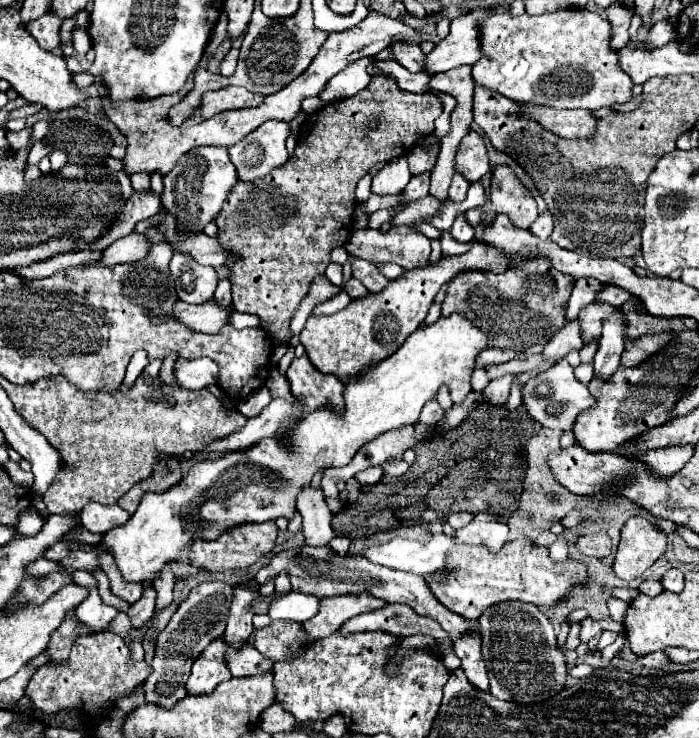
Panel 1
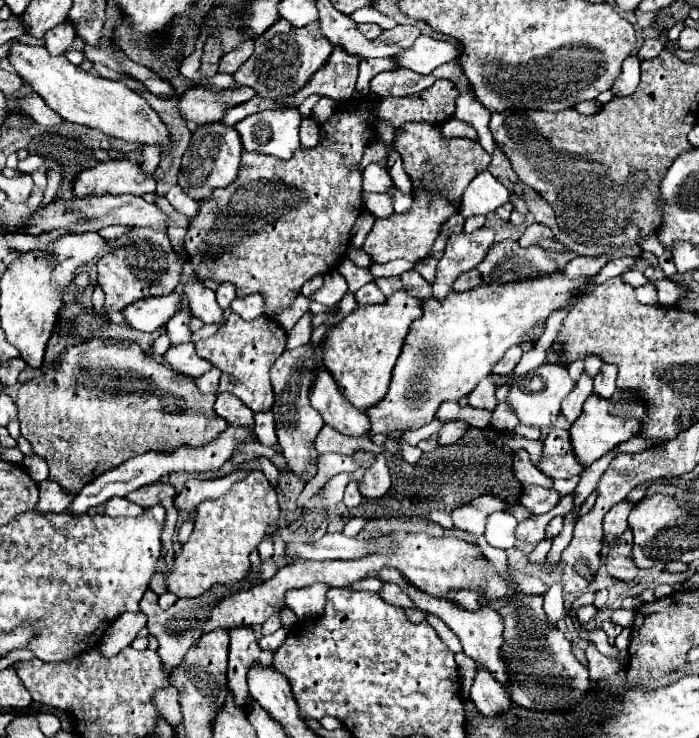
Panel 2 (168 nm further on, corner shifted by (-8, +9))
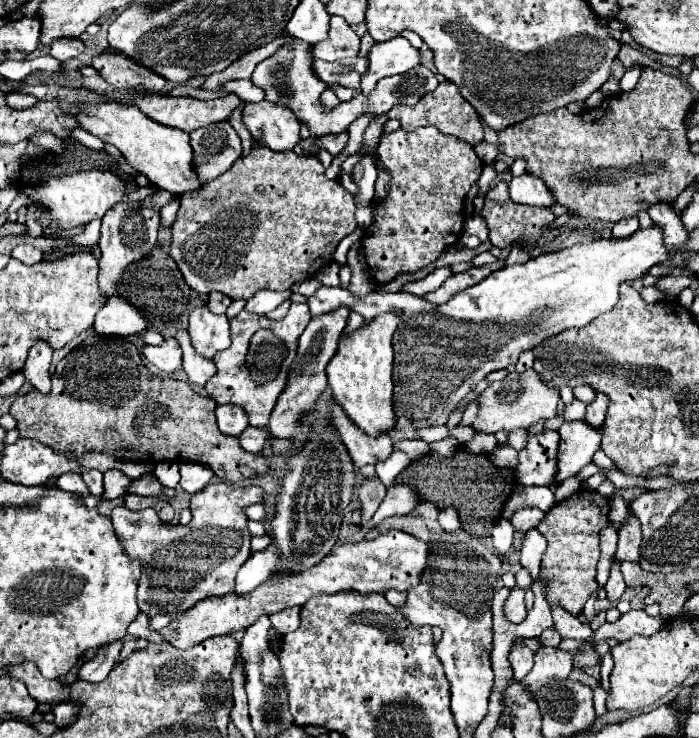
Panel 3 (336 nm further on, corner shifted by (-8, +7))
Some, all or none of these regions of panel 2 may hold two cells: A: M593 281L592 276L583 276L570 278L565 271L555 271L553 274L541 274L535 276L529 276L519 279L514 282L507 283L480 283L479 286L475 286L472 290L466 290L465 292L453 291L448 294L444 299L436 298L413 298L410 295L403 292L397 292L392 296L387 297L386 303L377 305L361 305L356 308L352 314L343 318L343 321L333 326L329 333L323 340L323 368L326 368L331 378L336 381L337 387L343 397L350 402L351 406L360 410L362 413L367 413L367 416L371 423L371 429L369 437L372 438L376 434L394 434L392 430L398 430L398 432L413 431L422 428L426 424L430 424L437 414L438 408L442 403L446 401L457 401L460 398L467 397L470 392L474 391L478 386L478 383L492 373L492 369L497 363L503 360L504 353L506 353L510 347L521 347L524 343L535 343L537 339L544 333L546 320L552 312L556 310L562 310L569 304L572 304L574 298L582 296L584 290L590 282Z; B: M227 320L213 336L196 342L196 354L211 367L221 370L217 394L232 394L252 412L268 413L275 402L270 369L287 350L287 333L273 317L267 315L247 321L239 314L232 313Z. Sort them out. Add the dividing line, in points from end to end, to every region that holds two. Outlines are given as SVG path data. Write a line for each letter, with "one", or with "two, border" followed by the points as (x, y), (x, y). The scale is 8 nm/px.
A: two, border (422, 299), (421, 314), (409, 326), (403, 339), (387, 391), (367, 412)
B: one

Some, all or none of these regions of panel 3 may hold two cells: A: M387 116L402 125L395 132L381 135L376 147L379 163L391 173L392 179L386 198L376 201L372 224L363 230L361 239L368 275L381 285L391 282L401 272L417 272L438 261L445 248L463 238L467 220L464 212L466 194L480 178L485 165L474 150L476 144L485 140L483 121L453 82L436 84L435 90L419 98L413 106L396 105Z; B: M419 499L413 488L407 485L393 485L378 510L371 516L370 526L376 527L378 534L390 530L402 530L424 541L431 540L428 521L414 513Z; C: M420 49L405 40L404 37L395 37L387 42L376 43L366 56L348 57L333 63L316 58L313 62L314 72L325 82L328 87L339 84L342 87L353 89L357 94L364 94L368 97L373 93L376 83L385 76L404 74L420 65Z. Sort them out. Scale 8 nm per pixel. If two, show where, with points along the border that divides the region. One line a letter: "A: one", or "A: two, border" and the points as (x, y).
A: two, border (401, 128), (413, 130), (416, 127), (434, 125), (440, 131), (453, 134), (473, 147)
B: two, border (413, 512), (388, 516), (375, 526)
C: two, border (366, 56), (367, 66), (360, 80), (361, 92)

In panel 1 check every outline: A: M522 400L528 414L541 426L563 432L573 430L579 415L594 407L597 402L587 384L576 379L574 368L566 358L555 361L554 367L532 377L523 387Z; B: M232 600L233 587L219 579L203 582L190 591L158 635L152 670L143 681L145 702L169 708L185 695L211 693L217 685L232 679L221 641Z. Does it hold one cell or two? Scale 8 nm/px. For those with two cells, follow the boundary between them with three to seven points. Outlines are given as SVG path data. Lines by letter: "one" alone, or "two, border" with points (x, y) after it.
A: one
B: two, border (220, 639), (215, 638), (211, 641), (193, 661), (185, 681), (188, 694)

